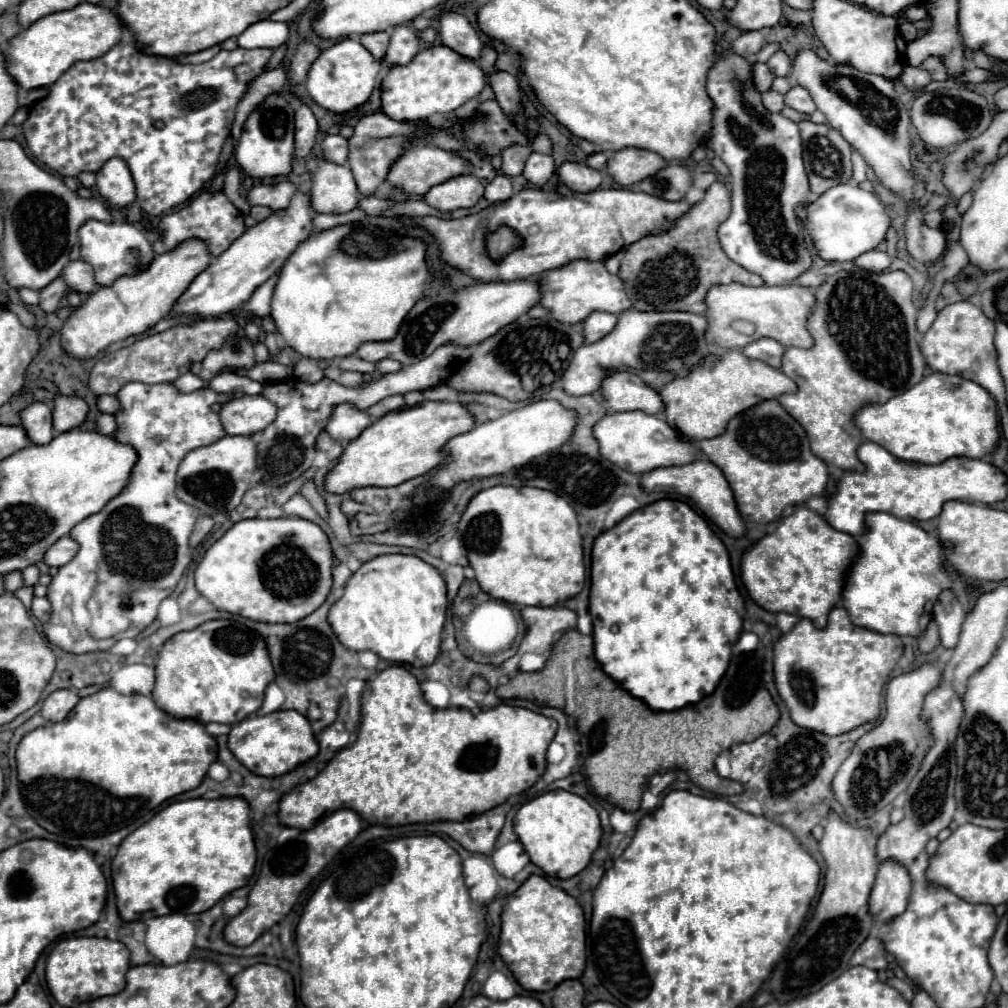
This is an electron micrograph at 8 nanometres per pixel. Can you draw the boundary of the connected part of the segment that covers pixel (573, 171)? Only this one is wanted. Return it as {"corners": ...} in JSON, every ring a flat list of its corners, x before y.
{"corners":[[564,163,558,169,558,175,560,175,560,181,576,193,596,191,602,187,602,181,604,181,600,171,582,163]]}

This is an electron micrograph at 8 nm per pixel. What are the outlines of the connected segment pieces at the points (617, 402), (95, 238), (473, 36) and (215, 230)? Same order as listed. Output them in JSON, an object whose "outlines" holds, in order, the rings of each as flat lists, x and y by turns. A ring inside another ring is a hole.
{"outlines":[[[614,371,602,381,602,393,610,411,644,411,650,415,664,413,660,395,638,375]],[[88,221,78,231,80,237,80,259,94,267,94,279,102,287,110,287,118,277,136,275,150,267,154,261,154,249,150,241,128,223,104,223,104,221]],[[444,11,438,19,440,23,440,39,446,47,454,49,456,53,478,59,478,53,482,49,482,41,476,33,476,29,470,25,470,21,454,11]],[[208,191,196,195,186,207,164,215,160,221,162,241,166,243,168,251,174,251,178,245,182,245,188,239,200,239,208,245,208,251,212,257,218,257,220,253,224,253,232,245,232,241,236,241,244,231,246,231,244,215,228,201,228,197,224,193,210,195]]]}

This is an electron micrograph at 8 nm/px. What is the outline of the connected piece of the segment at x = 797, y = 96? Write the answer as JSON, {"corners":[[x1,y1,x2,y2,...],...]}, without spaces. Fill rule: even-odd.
{"corners":[[802,87,790,89,784,95,784,103,786,103,786,107,792,107,792,109,796,109,800,113,806,113,806,115,810,115,812,111,816,111,816,105,814,105,810,93,806,93,806,89,802,89]]}

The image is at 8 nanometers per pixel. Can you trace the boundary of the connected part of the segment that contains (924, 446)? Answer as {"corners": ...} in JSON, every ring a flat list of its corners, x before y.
{"corners":[[930,373,912,389,884,405,866,405,856,413,864,439,882,445,894,457,924,465,938,465,952,457,982,459,998,447,998,405,978,383,960,375]]}

